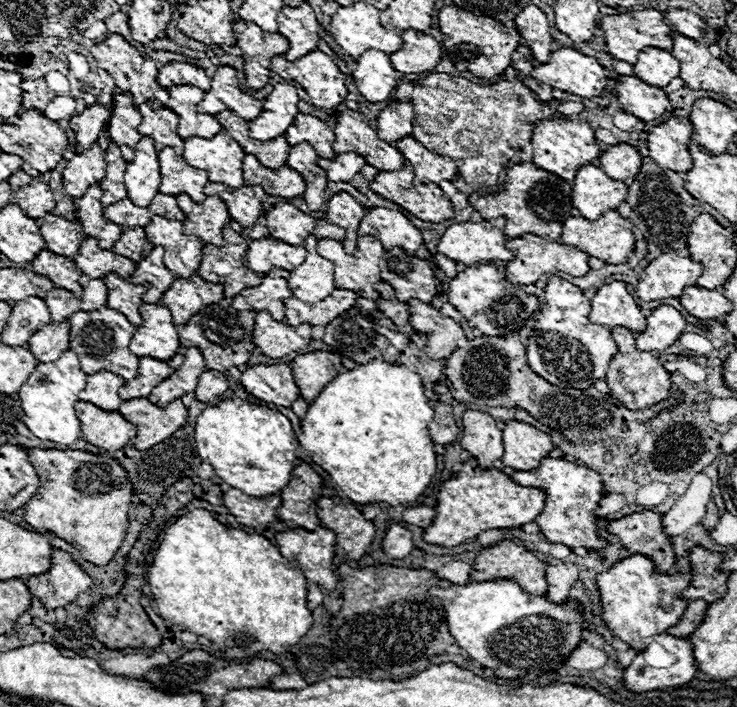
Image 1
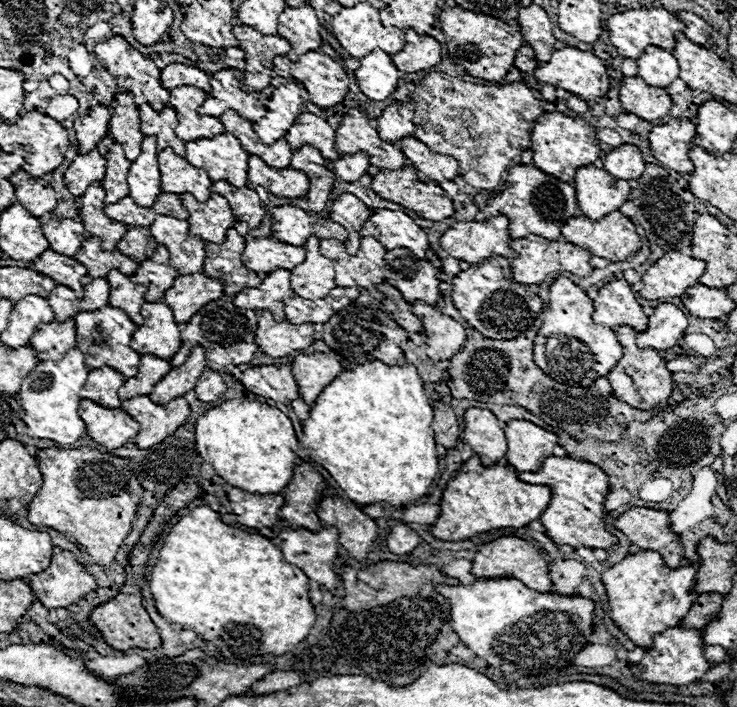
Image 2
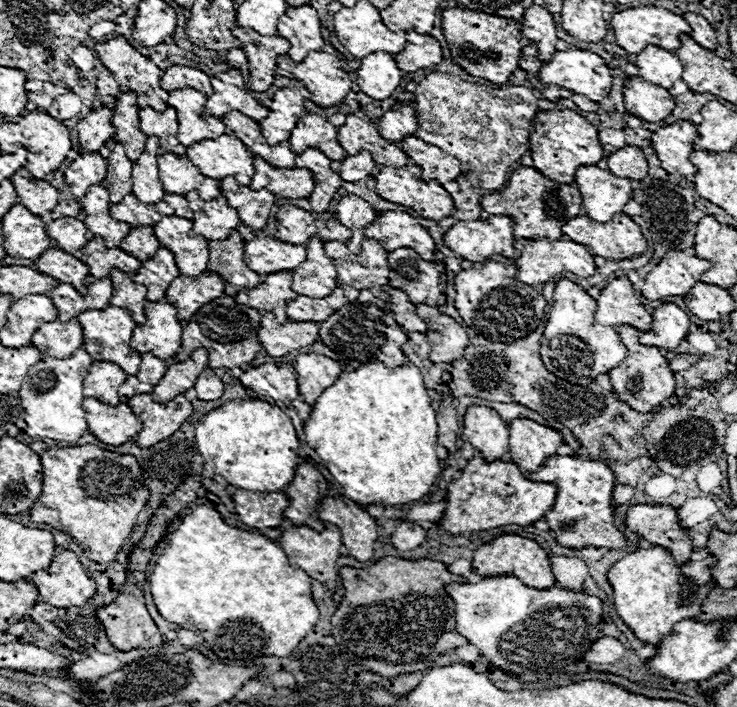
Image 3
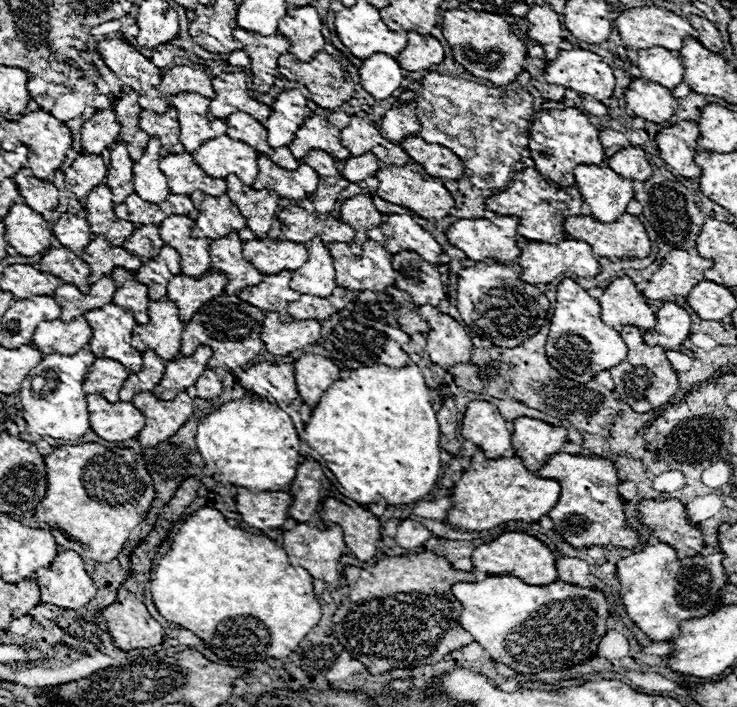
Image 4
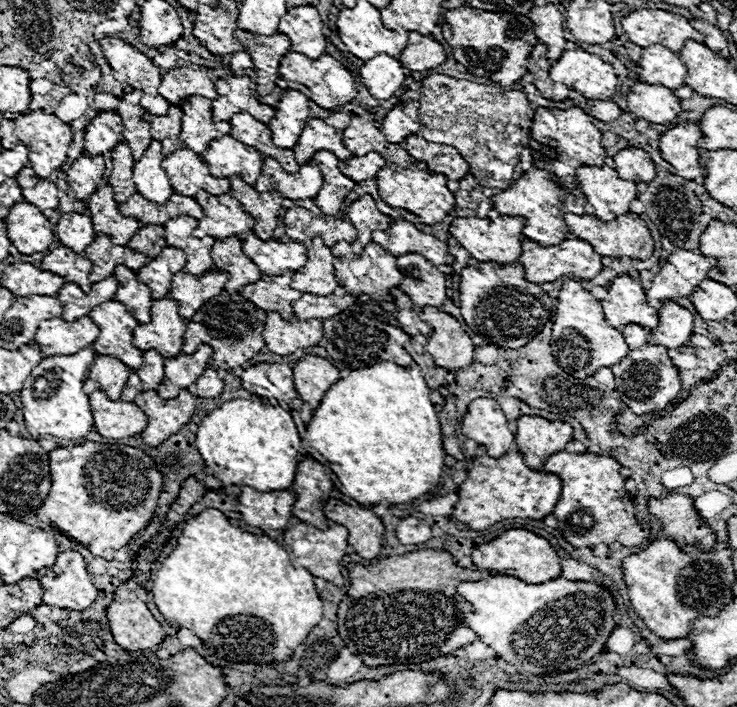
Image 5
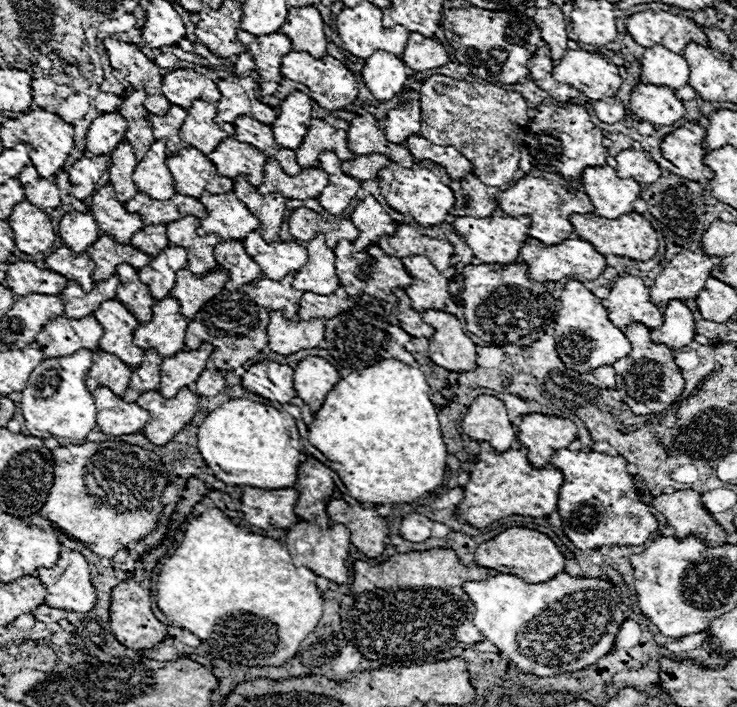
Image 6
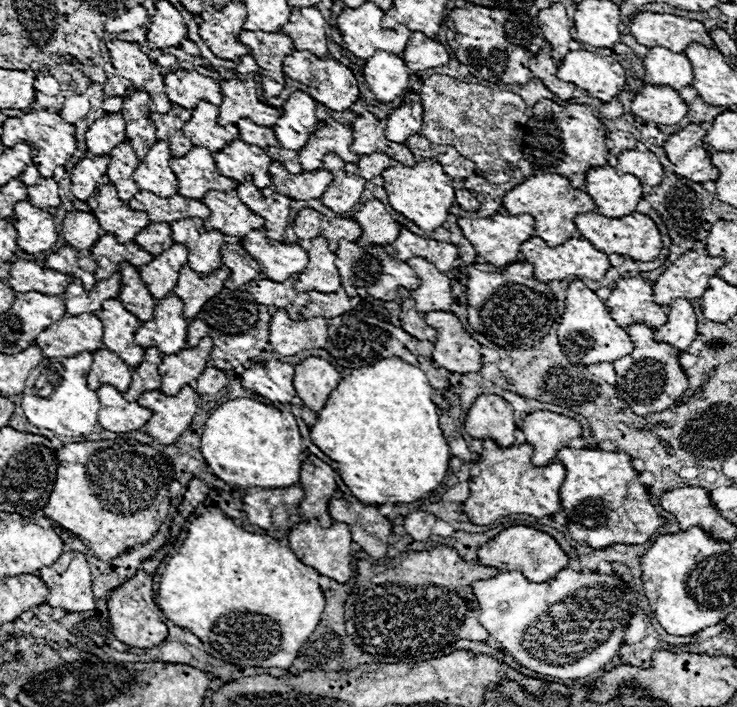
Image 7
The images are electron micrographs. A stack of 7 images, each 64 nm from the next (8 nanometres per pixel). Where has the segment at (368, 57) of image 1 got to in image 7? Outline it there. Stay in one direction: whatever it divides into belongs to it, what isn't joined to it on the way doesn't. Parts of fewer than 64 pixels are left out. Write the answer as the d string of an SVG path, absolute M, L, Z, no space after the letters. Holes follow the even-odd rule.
M376 52L366 60L364 82L380 102L392 102L408 88L410 72L406 62L392 52Z

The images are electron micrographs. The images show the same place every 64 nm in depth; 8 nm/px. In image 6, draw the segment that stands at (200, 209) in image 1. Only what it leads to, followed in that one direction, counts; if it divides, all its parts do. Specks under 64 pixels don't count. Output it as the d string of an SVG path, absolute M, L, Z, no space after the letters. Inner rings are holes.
M204 192L204 196L200 196L200 202L208 210L208 216L202 220L200 228L218 234L224 240L242 240L248 236L248 232L260 228L260 220L244 206L244 202L236 200L234 192Z

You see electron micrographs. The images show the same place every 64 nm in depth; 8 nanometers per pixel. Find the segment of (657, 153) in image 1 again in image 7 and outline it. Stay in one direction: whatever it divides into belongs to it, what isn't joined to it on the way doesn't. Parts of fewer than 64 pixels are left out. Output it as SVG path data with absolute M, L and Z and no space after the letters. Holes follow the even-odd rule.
M688 124L684 130L672 134L666 144L666 156L676 166L676 174L696 182L716 182L720 172L712 166L710 154L704 146L706 130L698 124Z

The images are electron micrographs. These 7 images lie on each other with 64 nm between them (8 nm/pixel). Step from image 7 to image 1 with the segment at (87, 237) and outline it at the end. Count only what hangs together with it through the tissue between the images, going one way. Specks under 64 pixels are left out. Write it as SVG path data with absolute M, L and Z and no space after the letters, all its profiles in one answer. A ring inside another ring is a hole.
M46 216L46 222L40 226L48 250L60 256L74 256L86 238L82 228L76 222L70 222L60 216Z

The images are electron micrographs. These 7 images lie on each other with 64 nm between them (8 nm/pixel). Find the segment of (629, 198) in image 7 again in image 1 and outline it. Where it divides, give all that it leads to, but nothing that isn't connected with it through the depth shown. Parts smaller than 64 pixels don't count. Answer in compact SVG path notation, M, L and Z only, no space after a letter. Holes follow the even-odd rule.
M586 164L572 184L572 204L588 220L598 220L606 210L616 210L628 196L628 186L608 178L598 166Z

